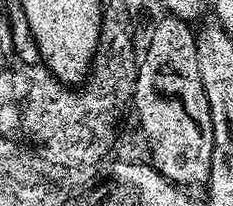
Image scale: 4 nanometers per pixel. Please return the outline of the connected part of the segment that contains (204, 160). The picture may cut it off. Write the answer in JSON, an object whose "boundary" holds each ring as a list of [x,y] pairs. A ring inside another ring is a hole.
{"boundary":[[[162,16],[153,26],[153,31],[149,34],[149,43],[145,46],[144,52],[140,55],[137,64],[137,83],[134,88],[134,96],[132,101],[132,109],[137,109],[137,122],[141,125],[141,130],[145,133],[145,142],[149,145],[149,154],[151,157],[151,165],[158,170],[168,182],[182,188],[197,188],[200,184],[208,183],[209,173],[211,172],[211,148],[213,147],[213,133],[211,132],[211,112],[207,104],[207,92],[203,92],[203,80],[199,80],[199,60],[197,59],[197,35],[194,27],[188,21],[172,16]]]}

